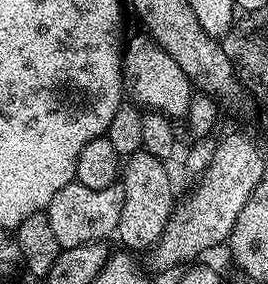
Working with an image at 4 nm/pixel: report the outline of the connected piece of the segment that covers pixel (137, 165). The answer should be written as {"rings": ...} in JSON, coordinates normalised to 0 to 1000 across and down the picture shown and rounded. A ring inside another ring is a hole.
{"rings":[[[522,525],[496,546],[470,549],[451,588],[451,764],[437,803],[437,842],[448,842],[493,887],[519,884],[534,866],[575,859],[590,824],[608,810],[646,739],[638,701],[638,630],[623,620],[627,577],[590,553]]]}

